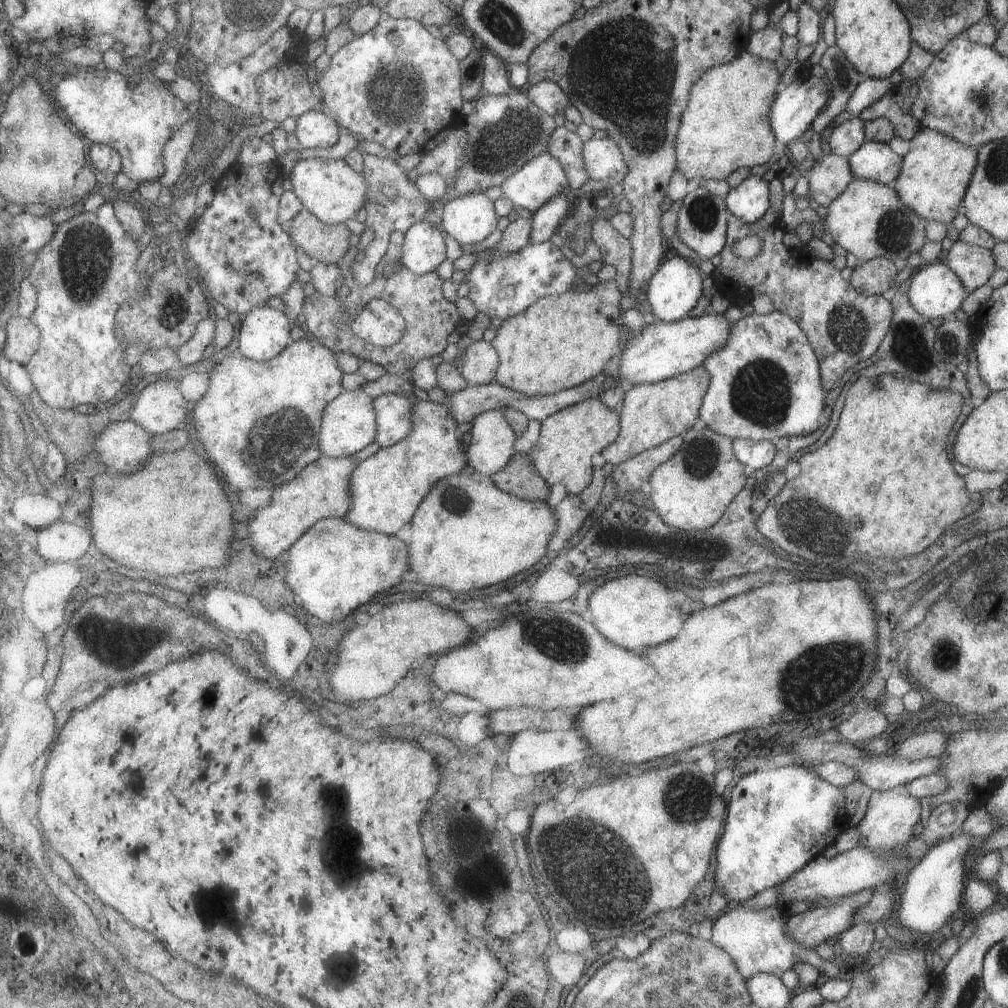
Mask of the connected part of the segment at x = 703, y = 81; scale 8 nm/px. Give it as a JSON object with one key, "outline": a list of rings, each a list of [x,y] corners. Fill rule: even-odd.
{"outline":[[[741,51],[725,64],[712,66],[690,88],[676,134],[676,169],[686,180],[725,177],[739,167],[765,165],[778,155],[770,129],[770,106],[780,88],[780,73],[772,60]]]}

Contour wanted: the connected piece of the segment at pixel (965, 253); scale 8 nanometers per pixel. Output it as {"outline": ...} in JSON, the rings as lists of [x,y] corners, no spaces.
{"outline":[[[955,241],[947,251],[945,263],[962,282],[967,294],[985,284],[996,268],[992,252]]]}

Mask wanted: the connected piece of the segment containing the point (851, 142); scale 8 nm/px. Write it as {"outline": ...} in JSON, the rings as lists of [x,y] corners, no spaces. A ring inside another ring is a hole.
{"outline":[[[858,117],[834,126],[828,144],[830,152],[834,155],[848,157],[865,141],[864,121]]]}

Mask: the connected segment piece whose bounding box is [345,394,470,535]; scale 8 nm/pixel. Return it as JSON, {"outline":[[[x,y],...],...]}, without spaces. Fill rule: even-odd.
{"outline":[[[407,394],[407,396],[414,400],[412,433],[396,445],[381,448],[377,454],[365,459],[351,478],[353,502],[351,510],[345,518],[346,521],[359,528],[376,530],[390,535],[397,534],[405,524],[409,524],[414,519],[421,503],[441,479],[470,469],[468,451],[463,448],[463,442],[459,436],[459,422],[453,416],[450,408],[441,403],[420,400],[419,396],[415,394]]]}

